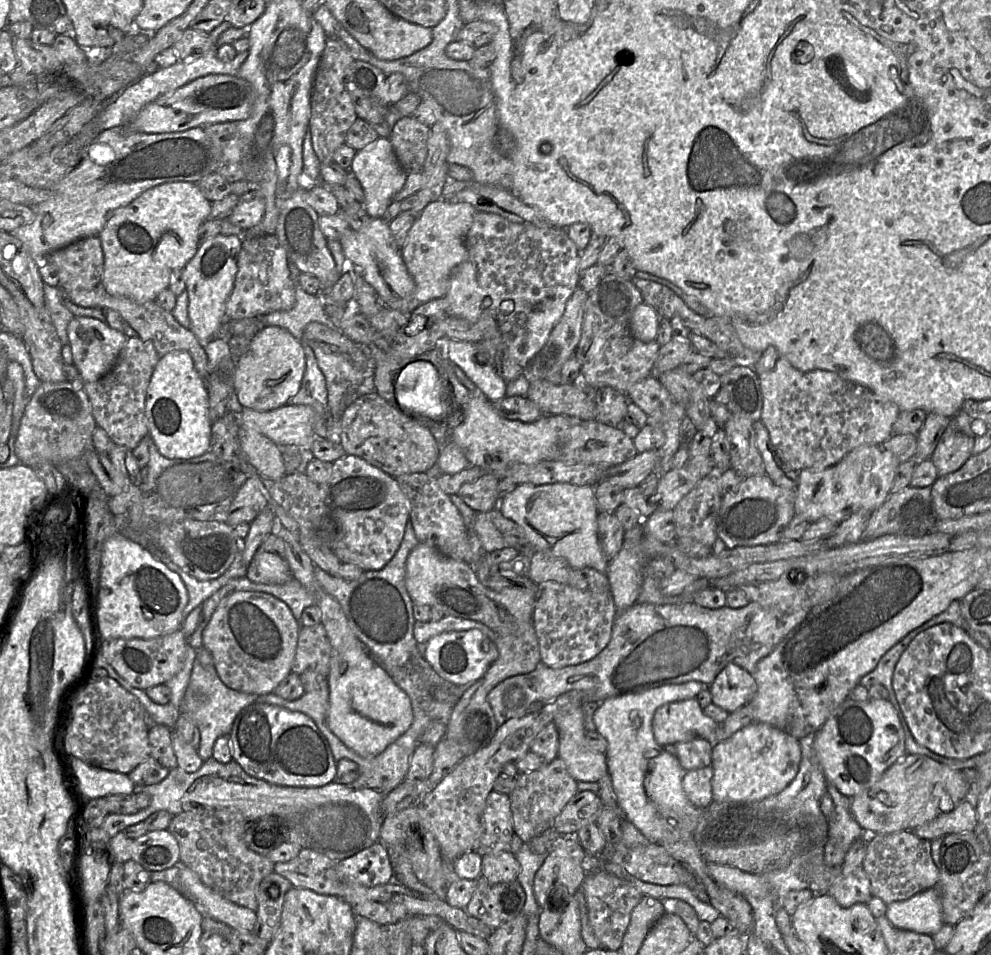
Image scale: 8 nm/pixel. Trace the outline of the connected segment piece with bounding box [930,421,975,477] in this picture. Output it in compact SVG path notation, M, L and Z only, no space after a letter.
M950 421L930 457L938 476L945 476L961 468L973 455L974 442L975 437L954 429Z

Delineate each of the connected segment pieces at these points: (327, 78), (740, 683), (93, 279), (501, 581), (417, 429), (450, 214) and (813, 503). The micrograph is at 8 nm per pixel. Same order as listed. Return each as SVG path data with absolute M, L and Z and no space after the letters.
M327 38L314 78L309 121L313 149L321 164L334 161L336 150L345 143L349 128L358 118L345 86L347 71L354 60L348 47L341 40Z
M727 664L708 686L711 703L729 714L745 706L755 695L757 684L754 677L736 664Z
M98 236L80 239L51 253L45 261L57 268L58 287L63 292L101 286L104 255Z
M511 571L492 574L483 583L487 588L501 590L518 588L537 595L532 624L536 631L541 663L552 668L576 665L594 658L608 644L617 616L611 592L596 593L555 582L537 584L528 576Z
M375 391L358 397L346 408L339 423L339 442L346 455L358 456L392 477L427 472L441 452L426 422L392 405Z
M439 199L430 202L416 217L400 250L415 283L416 302L425 303L447 294L454 269L467 258L466 236L478 212L469 203Z
M862 446L852 450L833 466L799 471L795 516L802 516L811 523L831 520L840 524L860 510L872 513L891 494L899 464L896 457L882 446Z

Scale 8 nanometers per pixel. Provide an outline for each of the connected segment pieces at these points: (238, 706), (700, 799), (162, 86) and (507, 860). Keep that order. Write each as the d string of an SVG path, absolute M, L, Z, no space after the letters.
M198 654L193 664L185 696L193 696L195 693L200 693L206 698L204 705L194 715L194 721L200 731L200 745L197 750L201 759L205 761L212 757L216 740L223 735L229 735L238 714L244 708L254 703L260 695L238 692L226 687L218 677L213 665L202 666L198 660Z
M711 765L690 770L683 777L683 789L690 802L705 810L712 802L711 780L713 768Z
M216 50L209 51L204 56L195 60L179 59L173 65L160 68L153 74L143 74L137 81L127 86L113 103L109 103L108 105L103 104L102 110L94 118L98 131L126 127L146 105L199 77L206 75L237 76L240 66L248 57L249 50L237 53L235 58L228 62L217 60L215 52Z
M510 851L486 854L482 857L481 875L490 884L511 882L516 880L520 871L520 864L516 856Z

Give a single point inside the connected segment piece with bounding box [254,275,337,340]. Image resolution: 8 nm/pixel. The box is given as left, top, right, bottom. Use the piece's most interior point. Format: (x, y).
(308, 308)

